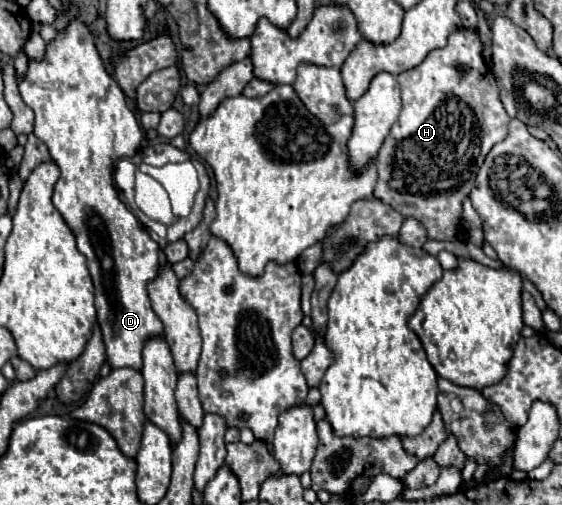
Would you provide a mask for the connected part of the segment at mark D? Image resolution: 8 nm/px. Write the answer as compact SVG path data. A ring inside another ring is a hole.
M78 18L70 20L62 30L56 30L56 38L46 44L46 54L42 60L28 62L28 70L20 80L20 94L36 114L34 134L46 142L52 160L60 168L60 178L54 186L52 200L74 232L78 250L88 260L88 270L96 288L96 318L102 328L108 362L112 368L130 366L140 370L144 340L162 334L162 322L152 310L146 290L146 282L158 274L160 256L158 244L150 238L148 230L138 222L134 212L128 210L128 206L122 202L118 188L114 186L112 170L116 160L130 158L138 152L144 132L138 126L134 112L126 106L126 96L118 82L106 72L106 66L94 44L94 36Z

